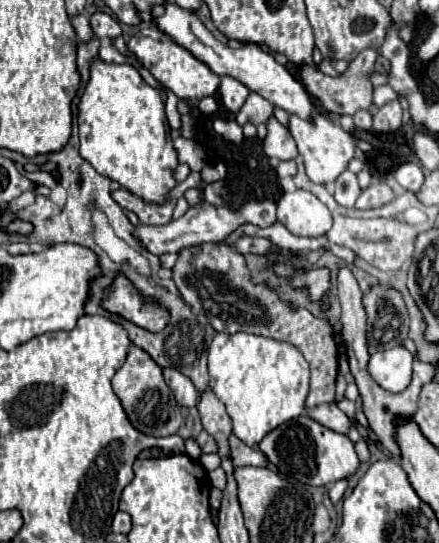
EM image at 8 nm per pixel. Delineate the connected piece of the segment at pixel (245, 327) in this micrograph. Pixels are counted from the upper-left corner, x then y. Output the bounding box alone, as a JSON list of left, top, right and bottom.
[172,243,338,409]

